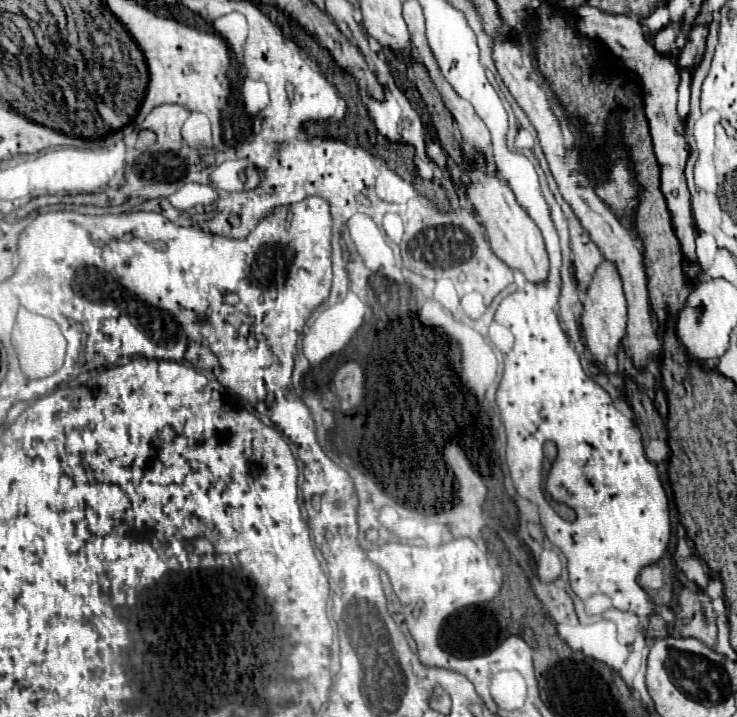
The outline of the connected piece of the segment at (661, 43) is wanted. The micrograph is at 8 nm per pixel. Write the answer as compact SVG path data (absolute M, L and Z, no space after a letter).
M669 24L669 26L665 26L661 32L655 34L653 44L655 44L655 48L659 48L659 52L667 52L667 54L669 54L669 44L673 42L675 36L677 36L677 30Z

